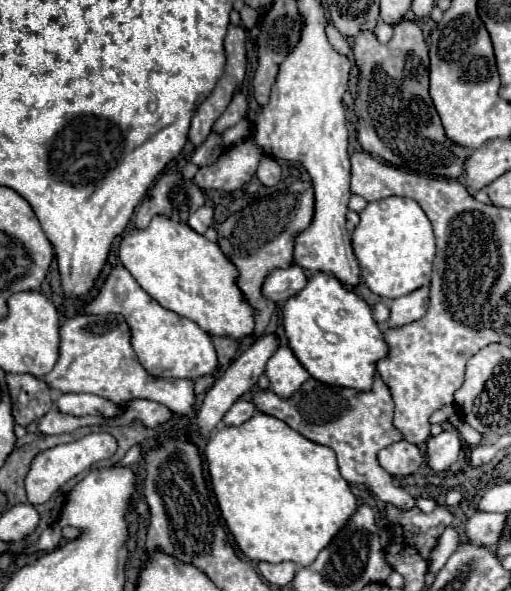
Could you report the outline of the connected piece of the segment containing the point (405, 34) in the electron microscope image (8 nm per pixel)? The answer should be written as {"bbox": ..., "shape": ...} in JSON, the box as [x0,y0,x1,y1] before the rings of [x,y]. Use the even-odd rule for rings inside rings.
{"bbox":[352,20,468,178],"shape":[[[402,20],[394,26],[394,36],[388,44],[380,44],[372,30],[358,34],[352,42],[354,62],[360,70],[358,80],[358,94],[354,100],[354,112],[358,116],[358,142],[360,146],[398,168],[424,172],[428,176],[442,176],[442,178],[458,178],[464,172],[464,160],[468,150],[456,146],[452,140],[446,138],[436,108],[428,94],[428,46],[424,34],[416,22]]]}

